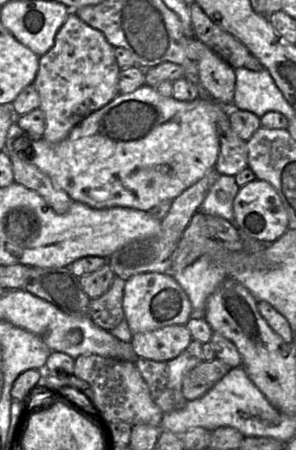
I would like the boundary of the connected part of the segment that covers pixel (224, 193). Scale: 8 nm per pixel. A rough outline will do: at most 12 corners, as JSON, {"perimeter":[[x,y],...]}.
{"perimeter":[[221,175],[200,210],[237,228],[233,201],[234,176]]}

